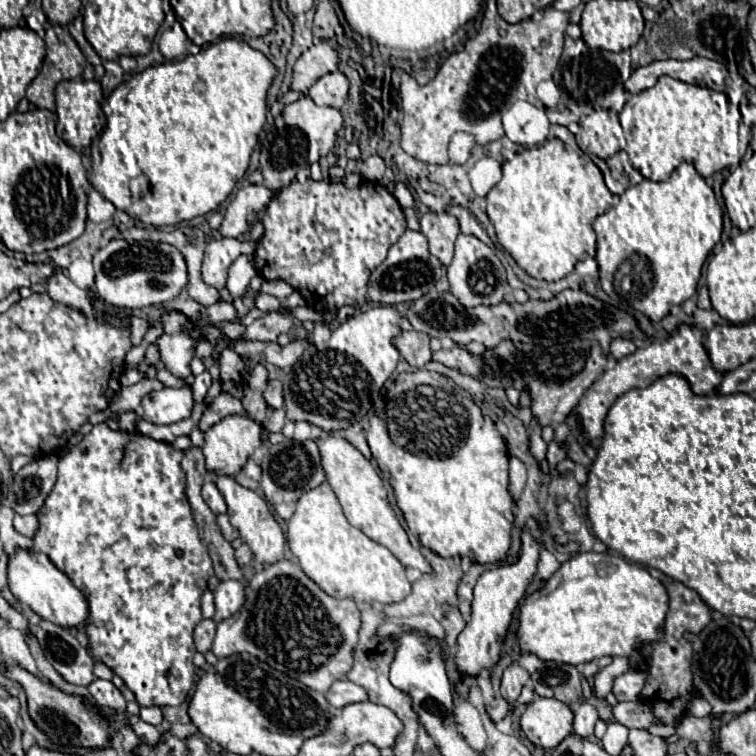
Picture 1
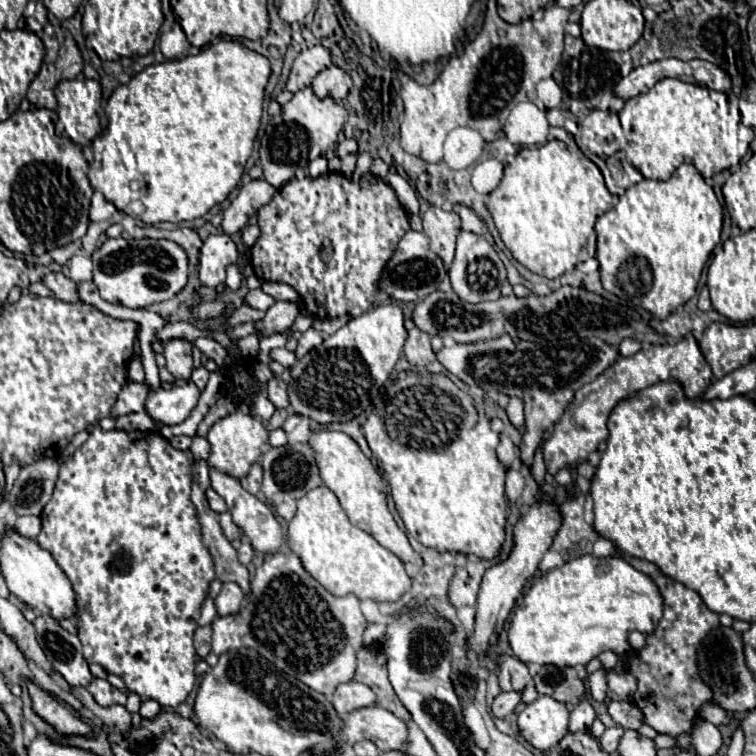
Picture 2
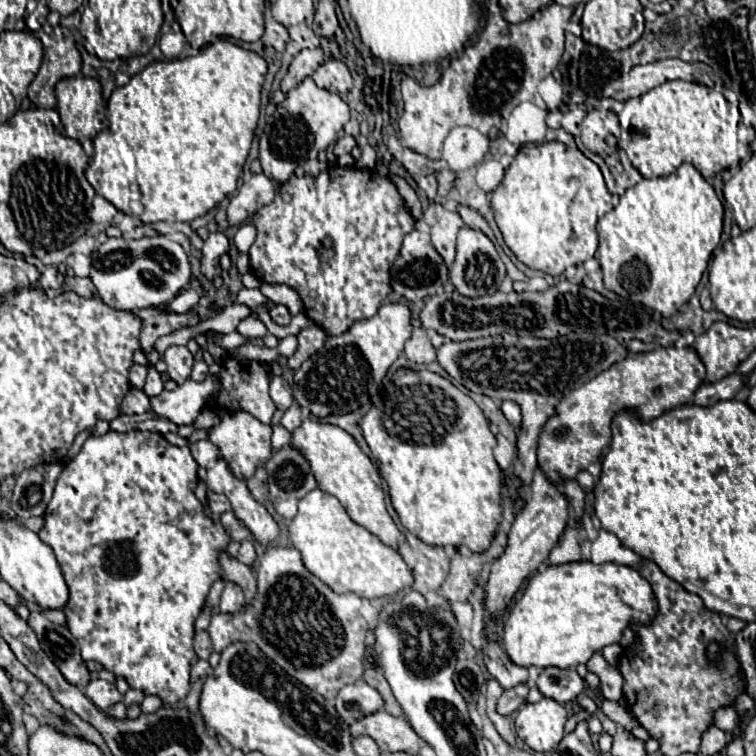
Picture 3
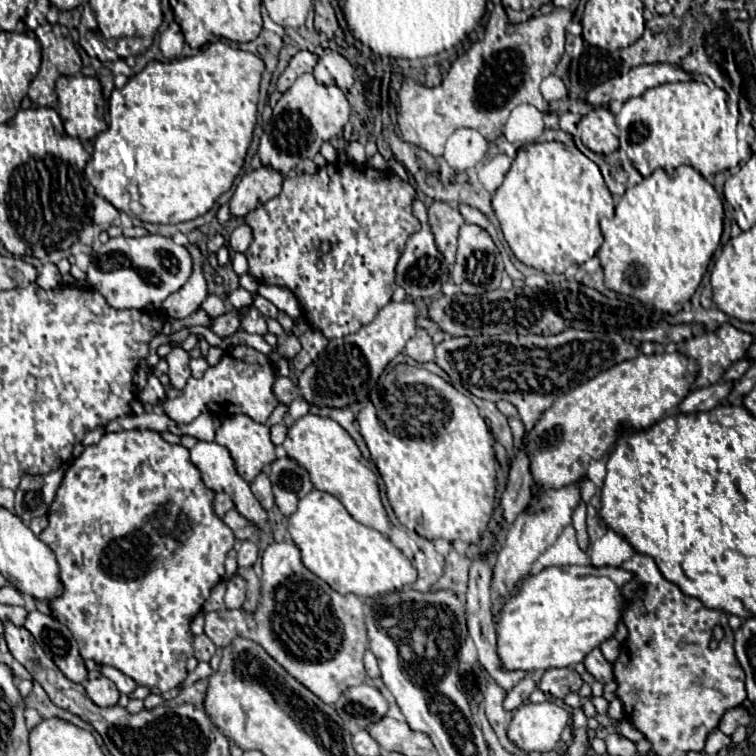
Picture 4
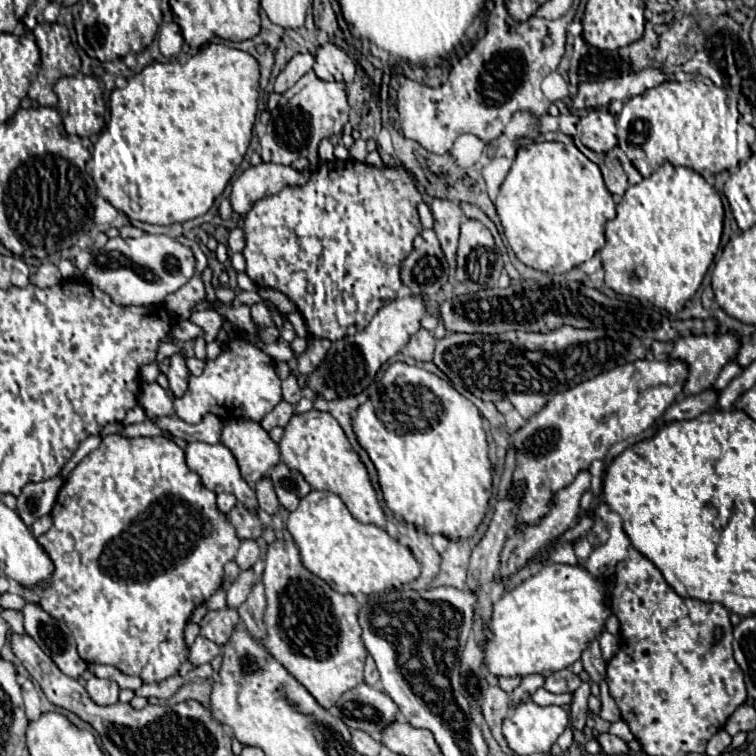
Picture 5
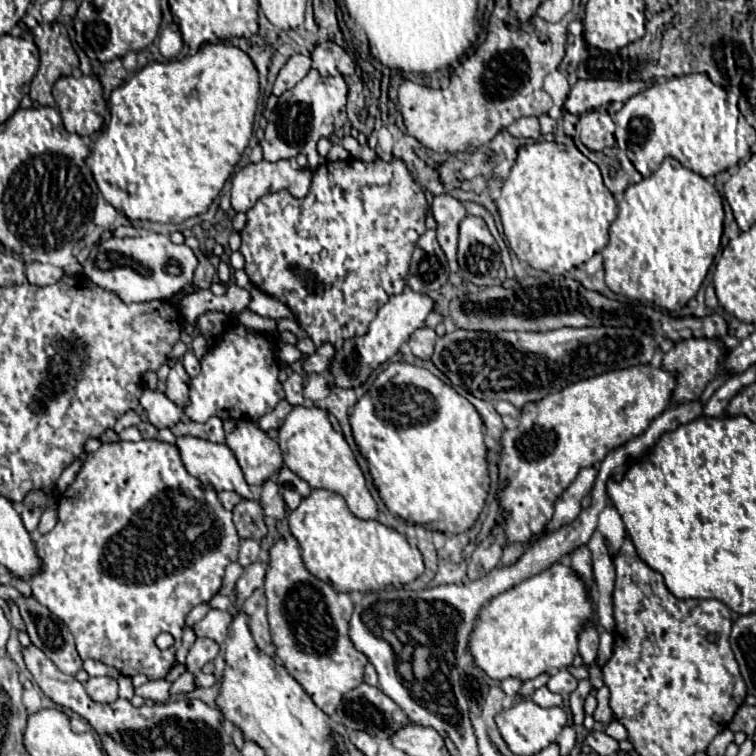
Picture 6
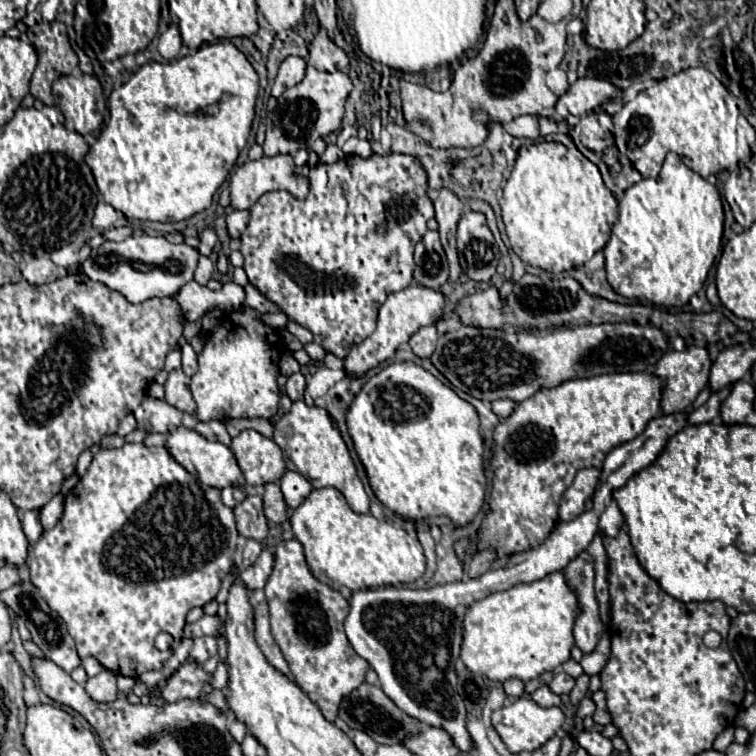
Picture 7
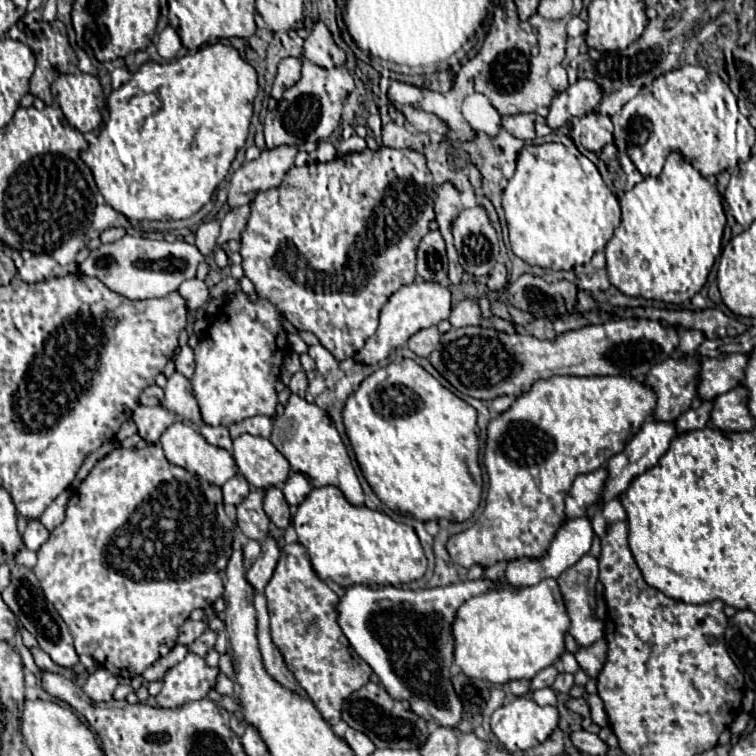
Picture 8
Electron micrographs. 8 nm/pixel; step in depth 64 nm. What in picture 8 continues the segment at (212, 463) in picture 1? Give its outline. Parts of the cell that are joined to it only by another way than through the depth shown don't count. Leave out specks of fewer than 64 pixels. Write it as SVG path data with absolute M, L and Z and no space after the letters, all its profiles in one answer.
M242 434L234 440L232 456L240 474L256 488L282 486L290 474L288 460L262 436Z

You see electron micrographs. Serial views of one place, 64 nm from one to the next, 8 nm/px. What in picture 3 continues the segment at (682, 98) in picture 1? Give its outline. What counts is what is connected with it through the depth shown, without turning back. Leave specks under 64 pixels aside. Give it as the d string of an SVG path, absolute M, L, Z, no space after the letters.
M666 80L646 94L624 102L620 126L622 142L628 142L624 150L644 178L668 176L682 162L688 162L710 180L722 170L738 168L750 155L750 144L755 139L754 129L741 124L738 100L726 97L716 88L684 80Z

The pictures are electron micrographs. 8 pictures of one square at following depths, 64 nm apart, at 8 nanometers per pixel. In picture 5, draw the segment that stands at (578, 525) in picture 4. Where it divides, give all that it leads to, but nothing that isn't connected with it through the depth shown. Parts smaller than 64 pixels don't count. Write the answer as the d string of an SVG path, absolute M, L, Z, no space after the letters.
M582 537L574 543L574 551L580 562L582 562L582 560L586 560L586 558L588 558L591 554L592 550L593 546L586 537Z

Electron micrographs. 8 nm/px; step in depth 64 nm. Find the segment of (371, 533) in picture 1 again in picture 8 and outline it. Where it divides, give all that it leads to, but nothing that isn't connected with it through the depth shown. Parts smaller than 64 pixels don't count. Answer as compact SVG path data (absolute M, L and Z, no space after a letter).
M292 394L282 416L278 416L274 420L274 430L272 430L270 442L290 462L290 468L294 472L304 474L314 488L336 486L344 492L346 500L352 506L364 506L364 492L356 478L348 450L346 450L334 422L322 408L318 408L316 404L308 404L304 398Z

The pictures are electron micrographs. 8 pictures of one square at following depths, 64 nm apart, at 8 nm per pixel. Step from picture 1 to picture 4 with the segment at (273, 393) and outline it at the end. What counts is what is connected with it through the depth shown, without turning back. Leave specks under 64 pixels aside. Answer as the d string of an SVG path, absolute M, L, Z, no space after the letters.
M278 376L272 392L274 392L274 396L276 396L276 400L278 400L280 404L286 404L286 406L288 406L288 404L294 400L294 384L292 384L290 378Z

